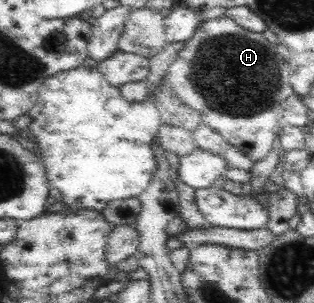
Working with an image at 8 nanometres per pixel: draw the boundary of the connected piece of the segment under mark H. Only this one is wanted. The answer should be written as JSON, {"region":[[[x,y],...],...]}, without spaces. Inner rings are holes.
{"region":[[[225,16],[202,22],[195,34],[182,42],[167,73],[163,85],[179,99],[179,103],[198,112],[202,124],[218,133],[226,142],[249,155],[254,161],[267,156],[283,128],[281,104],[294,94],[290,84],[291,72],[285,52],[263,38],[262,33],[249,32]]]}

